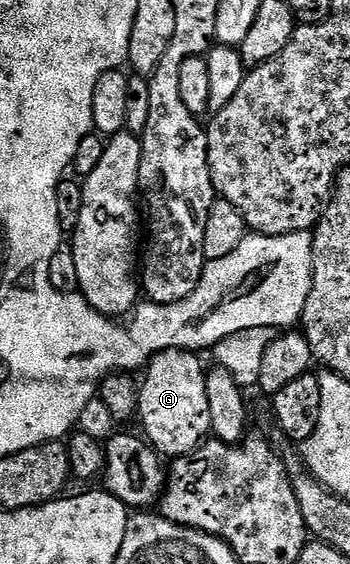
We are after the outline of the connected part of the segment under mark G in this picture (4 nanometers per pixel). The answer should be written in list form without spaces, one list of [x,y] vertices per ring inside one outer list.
[[[165,349],[157,353],[154,360],[147,364],[145,374],[141,379],[139,388],[138,422],[143,422],[142,434],[148,443],[159,452],[160,456],[182,457],[192,455],[201,444],[211,435],[211,422],[209,421],[209,397],[205,393],[207,371],[198,354],[194,351],[181,349]]]

